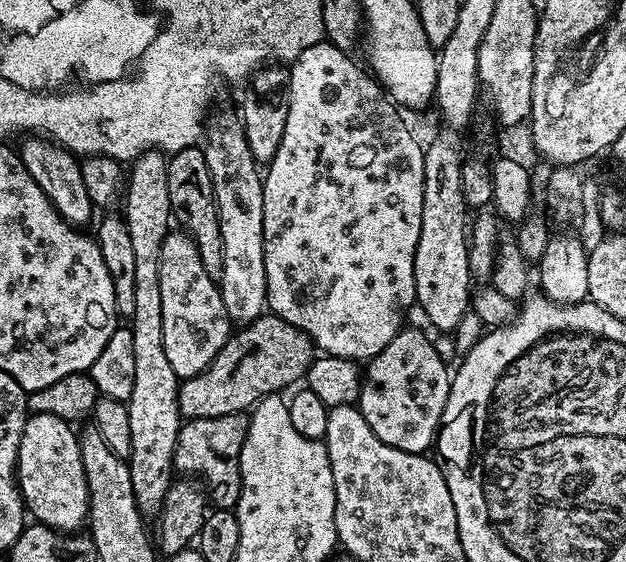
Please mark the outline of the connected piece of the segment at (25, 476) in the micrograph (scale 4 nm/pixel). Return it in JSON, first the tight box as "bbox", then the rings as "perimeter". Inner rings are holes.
{"bbox":[17,414,87,532],"perimeter":[[[31,414],[19,441],[17,485],[26,509],[36,523],[60,532],[78,531],[87,521],[85,468],[81,468],[80,435],[75,429],[64,418]]]}

